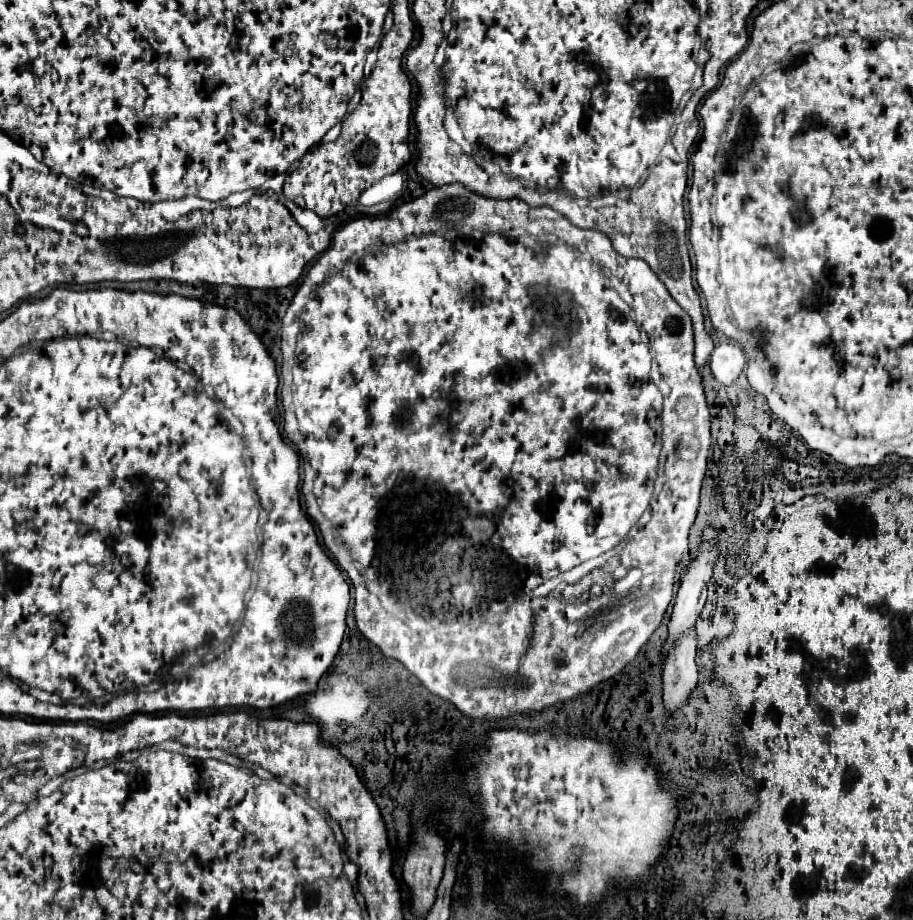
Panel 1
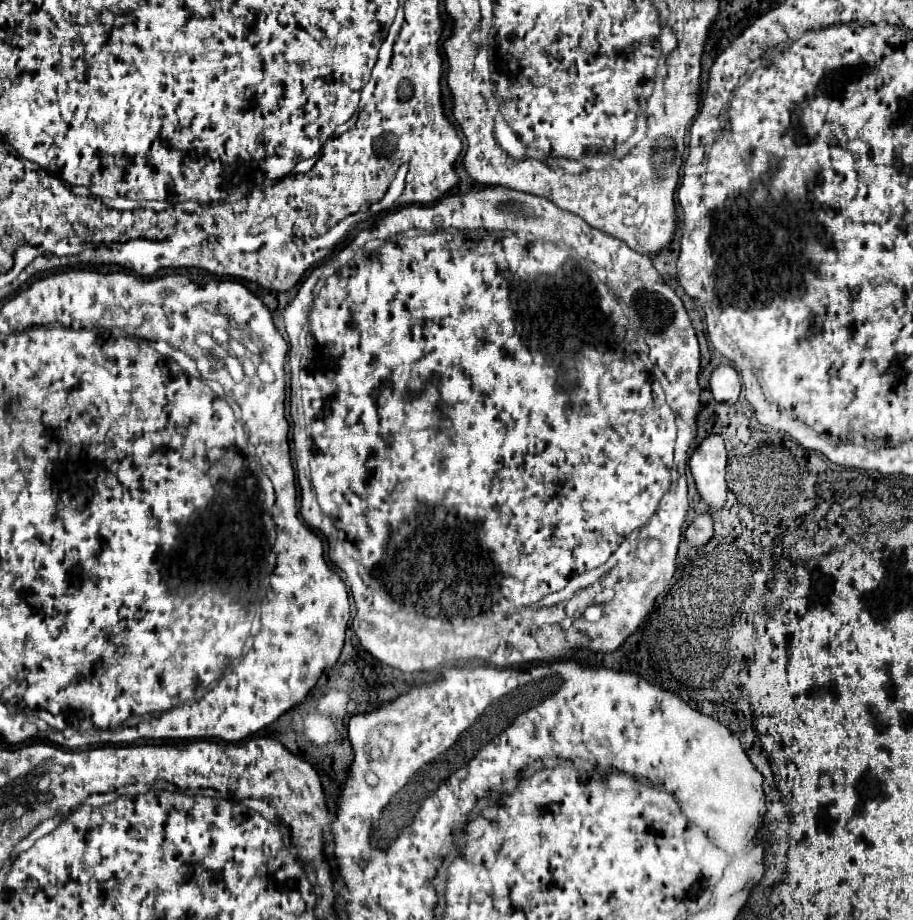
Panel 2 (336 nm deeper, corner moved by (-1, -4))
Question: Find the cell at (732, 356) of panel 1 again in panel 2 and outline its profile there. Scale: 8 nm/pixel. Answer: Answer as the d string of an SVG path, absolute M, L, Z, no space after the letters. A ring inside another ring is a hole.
M719 365L711 373L711 393L719 403L735 403L741 391L741 375L733 365Z

